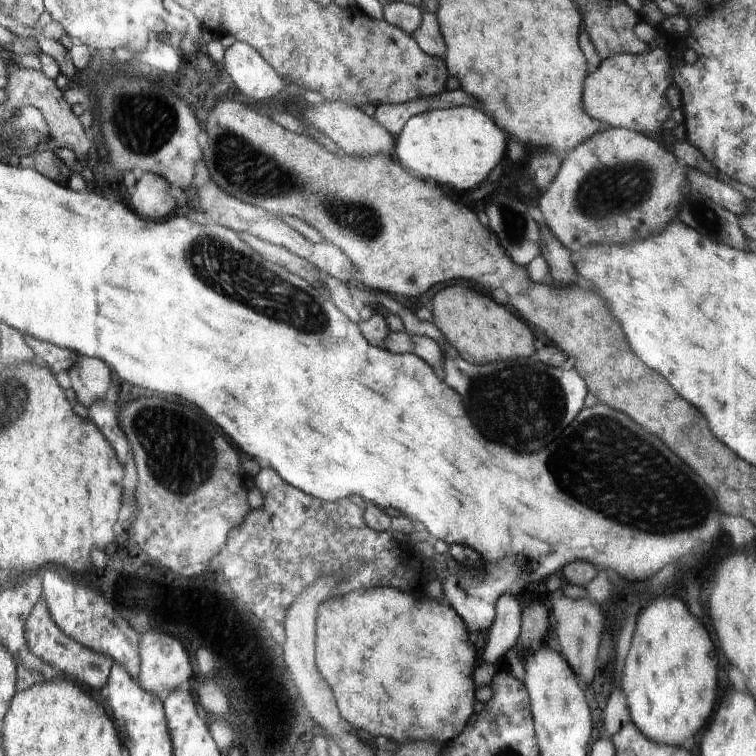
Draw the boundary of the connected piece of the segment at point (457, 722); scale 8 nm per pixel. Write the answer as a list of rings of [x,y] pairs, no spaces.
[[[375,586],[366,590],[352,591],[348,596],[330,596],[323,602],[324,608],[317,608],[316,619],[316,666],[322,678],[328,682],[328,686],[334,690],[340,716],[350,722],[354,728],[362,728],[368,734],[386,736],[398,746],[406,740],[430,741],[442,746],[454,740],[465,728],[465,724],[474,714],[474,702],[477,699],[478,689],[475,686],[473,672],[476,668],[477,648],[474,645],[473,636],[468,631],[462,617],[451,606],[439,604],[437,600],[430,599],[424,593],[406,592],[389,586]]]

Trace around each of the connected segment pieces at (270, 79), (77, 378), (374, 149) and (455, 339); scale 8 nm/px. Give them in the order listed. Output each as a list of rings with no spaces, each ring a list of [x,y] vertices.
[[[236,41],[225,50],[223,68],[244,96],[264,102],[288,86],[265,58],[249,44]]]
[[[79,355],[78,360],[67,372],[72,380],[72,390],[82,406],[92,406],[96,400],[105,398],[110,388],[109,366],[98,358]]]
[[[325,101],[321,105],[310,105],[303,111],[304,124],[312,124],[320,132],[324,132],[328,138],[341,148],[341,152],[353,157],[373,157],[378,153],[394,156],[395,137],[372,116],[352,104],[342,101]]]
[[[450,286],[440,290],[433,298],[433,323],[466,362],[488,364],[518,356],[532,356],[534,334],[524,324],[524,320],[512,314],[511,310],[492,302],[486,296],[478,296],[474,290],[462,290],[460,286]]]

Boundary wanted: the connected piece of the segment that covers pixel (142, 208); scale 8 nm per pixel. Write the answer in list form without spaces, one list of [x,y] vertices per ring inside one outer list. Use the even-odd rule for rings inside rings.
[[[145,172],[131,189],[131,208],[141,217],[153,221],[172,216],[175,199],[170,194],[170,187],[163,176]]]

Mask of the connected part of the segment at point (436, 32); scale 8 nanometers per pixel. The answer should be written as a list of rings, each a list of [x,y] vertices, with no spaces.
[[[426,10],[422,11],[422,20],[414,35],[418,46],[431,57],[442,59],[447,51],[436,15]]]

